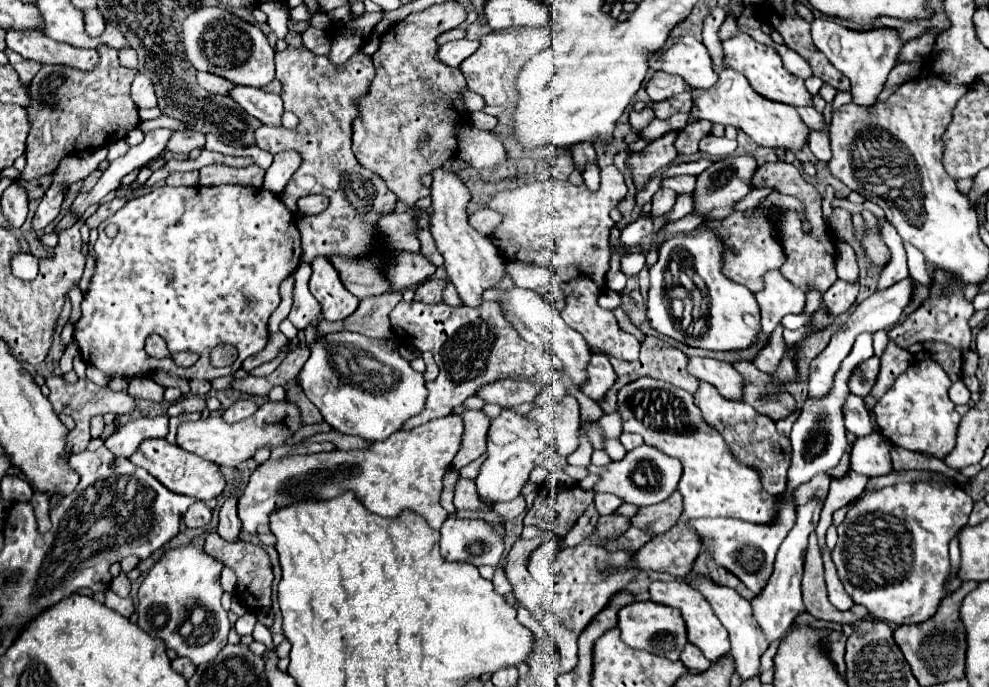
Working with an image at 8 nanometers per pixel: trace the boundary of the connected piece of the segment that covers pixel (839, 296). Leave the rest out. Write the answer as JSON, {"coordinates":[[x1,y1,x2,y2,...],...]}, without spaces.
{"coordinates":[[837,280,825,294,823,294,823,308,831,314,831,316,839,316,843,312,847,312,857,298,859,286,857,284,847,284,843,280]]}

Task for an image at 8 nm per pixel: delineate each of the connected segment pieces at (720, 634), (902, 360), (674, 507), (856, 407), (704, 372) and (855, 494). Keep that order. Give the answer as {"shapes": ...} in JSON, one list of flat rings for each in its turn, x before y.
{"shapes":[[[673,580,673,582,653,582,651,584,651,600,665,604,665,606,673,606,679,608,685,622,687,622,687,632,689,632,689,642,693,646,697,646,705,658,709,658,713,664,719,662,721,658,725,658,729,654,729,636,725,626,719,622,719,618,715,616,715,612,711,610,709,602,705,600,705,596,701,592,695,592,695,588,691,588,689,584,681,582,681,580]],[[889,340,887,348,881,356,881,372,879,372,877,384,871,390,871,396,881,398,893,386,893,380,911,366,911,360,913,360,913,356,905,348,901,348,897,342]],[[673,492,671,498,665,502,641,508,639,514,631,518,631,526,647,528,647,530,653,530,655,534,663,534,669,528,673,528,673,524,677,524,681,516,681,504,683,504,681,494]],[[849,394,847,400,845,400,843,416,845,416,845,428,849,432,853,432,855,436,867,436,867,434,873,432,869,410,865,408,863,398]],[[689,358,689,372,713,384,727,400,743,400,743,378,731,364,711,358]],[[849,470,845,476,841,476,837,480,831,480,831,488,829,488,829,494,827,494,827,500,825,500,825,506,821,512,821,520,819,520,817,530,815,530,821,546,825,544,825,530,831,526,833,512,847,506,851,500,859,498,861,492,865,490,867,482,869,482,867,476,861,476,853,470]]]}

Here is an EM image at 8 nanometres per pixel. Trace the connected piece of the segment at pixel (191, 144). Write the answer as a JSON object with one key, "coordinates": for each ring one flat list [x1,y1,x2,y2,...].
{"coordinates":[[175,130,167,142,167,150,175,154,189,154,193,148,203,148,205,136,195,130]]}

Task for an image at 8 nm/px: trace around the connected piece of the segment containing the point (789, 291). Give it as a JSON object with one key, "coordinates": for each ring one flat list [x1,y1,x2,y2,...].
{"coordinates":[[777,270,765,274,765,288,755,298,761,306,761,328,765,334,771,334,783,316,801,314,805,308,805,292]]}

